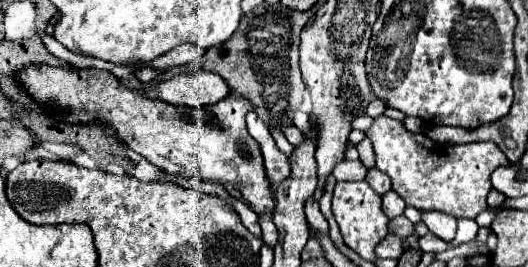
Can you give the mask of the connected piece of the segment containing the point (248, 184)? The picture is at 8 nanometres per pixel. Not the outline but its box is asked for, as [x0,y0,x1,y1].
[19,63,277,233]

